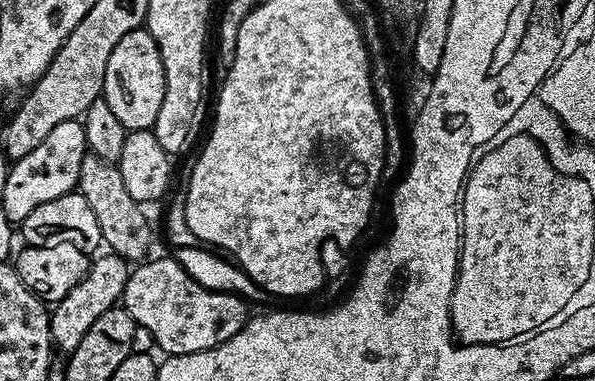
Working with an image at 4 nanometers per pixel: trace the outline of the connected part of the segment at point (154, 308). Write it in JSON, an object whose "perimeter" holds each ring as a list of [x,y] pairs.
{"perimeter":[[[175,258],[169,260],[146,259],[138,263],[130,271],[129,281],[125,287],[123,307],[131,314],[131,318],[137,323],[138,329],[147,331],[153,335],[153,340],[162,348],[165,356],[182,356],[183,354],[195,354],[199,350],[211,350],[217,344],[227,342],[244,326],[247,319],[245,307],[246,301],[232,292],[213,292],[205,289],[188,276],[187,270]]]}

